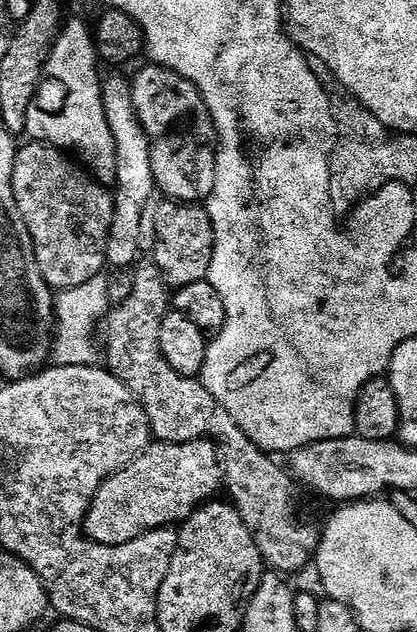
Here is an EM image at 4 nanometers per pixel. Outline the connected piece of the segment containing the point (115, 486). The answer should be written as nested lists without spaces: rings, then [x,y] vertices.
[[[154,441],[124,470],[117,470],[95,492],[83,527],[85,536],[104,546],[127,544],[152,530],[186,522],[198,506],[222,493],[223,475],[212,441]]]

